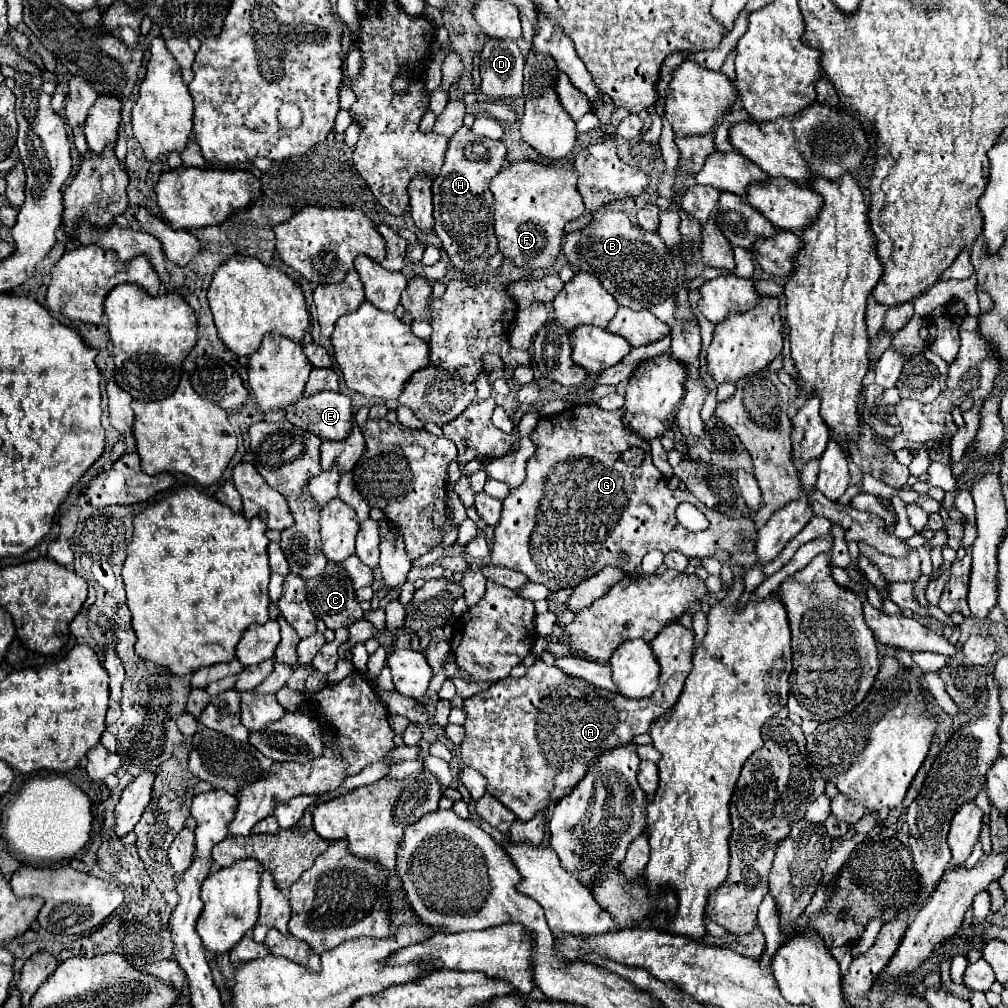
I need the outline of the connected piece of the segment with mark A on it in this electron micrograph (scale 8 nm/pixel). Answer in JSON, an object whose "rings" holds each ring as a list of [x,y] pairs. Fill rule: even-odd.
{"rings":[[[676,621],[664,627],[664,631],[660,631],[660,635],[656,635],[650,645],[662,667],[662,675],[660,687],[646,699],[622,699],[618,693],[610,693],[572,675],[564,675],[564,671],[558,671],[556,665],[546,665],[542,659],[528,667],[522,677],[506,677],[498,683],[492,683],[488,691],[468,697],[462,707],[466,713],[466,737],[460,745],[462,761],[488,779],[488,793],[496,795],[520,821],[530,821],[538,811],[548,809],[550,805],[558,803],[558,799],[568,795],[586,775],[590,761],[600,757],[606,749],[610,751],[632,743],[636,735],[650,729],[654,719],[674,707],[692,669],[694,631]]]}

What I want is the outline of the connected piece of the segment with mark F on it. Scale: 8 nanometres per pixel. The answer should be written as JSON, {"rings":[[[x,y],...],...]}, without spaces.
{"rings":[[[516,161],[504,167],[490,183],[494,193],[494,233],[498,237],[498,249],[506,259],[516,263],[518,267],[530,267],[532,271],[540,271],[542,267],[550,267],[558,253],[562,251],[562,235],[564,225],[580,217],[584,213],[584,203],[576,187],[578,175],[574,165],[542,165],[536,161]]]}

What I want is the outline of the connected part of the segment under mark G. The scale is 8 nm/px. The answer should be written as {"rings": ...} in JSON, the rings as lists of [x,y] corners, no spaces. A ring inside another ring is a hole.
{"rings":[[[576,405],[562,413],[542,417],[532,431],[530,439],[536,443],[536,455],[526,463],[526,481],[510,491],[504,499],[502,519],[494,529],[494,545],[490,555],[490,565],[508,567],[526,573],[530,581],[544,583],[548,589],[576,587],[584,579],[596,575],[606,565],[624,565],[624,571],[634,573],[640,567],[642,557],[658,549],[662,553],[680,551],[686,557],[712,557],[716,549],[726,549],[728,553],[754,551],[756,527],[752,519],[728,519],[712,509],[706,509],[688,491],[670,491],[666,477],[654,467],[650,455],[650,443],[638,439],[622,425],[624,411],[604,411],[598,405]],[[628,447],[644,449],[644,461],[638,467],[622,465],[620,455]],[[680,503],[694,503],[710,521],[710,529],[700,533],[690,533],[682,527],[674,515]]]}

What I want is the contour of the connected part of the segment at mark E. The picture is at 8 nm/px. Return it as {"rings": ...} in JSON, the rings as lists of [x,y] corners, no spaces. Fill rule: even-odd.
{"rings":[[[320,391],[284,407],[286,419],[320,439],[344,439],[352,429],[352,401],[338,391]]]}

